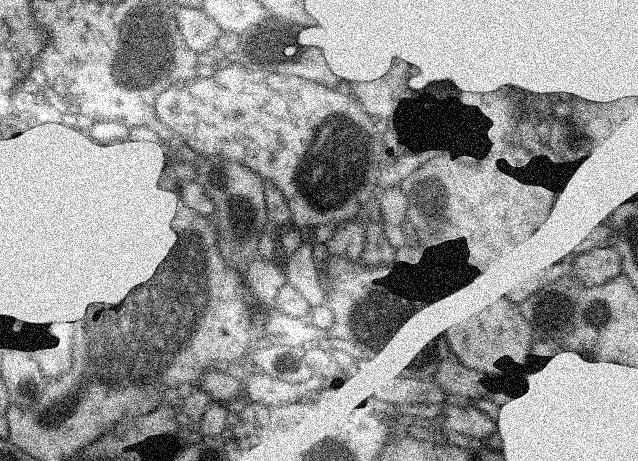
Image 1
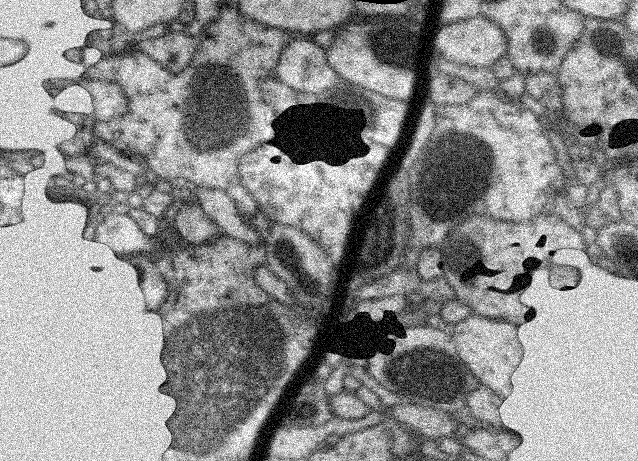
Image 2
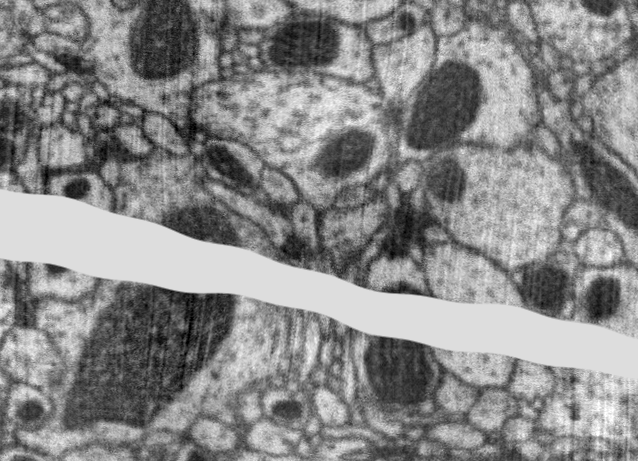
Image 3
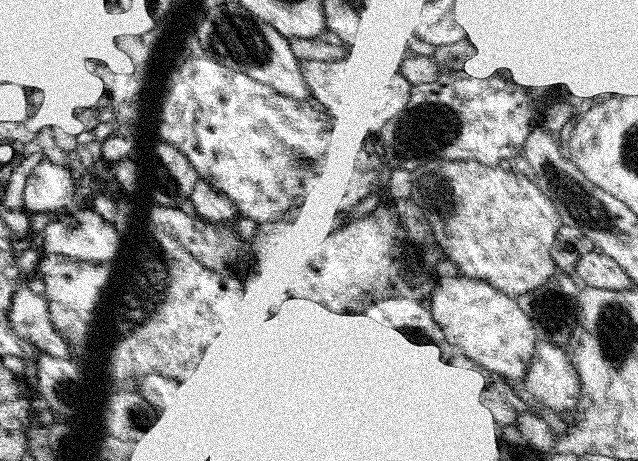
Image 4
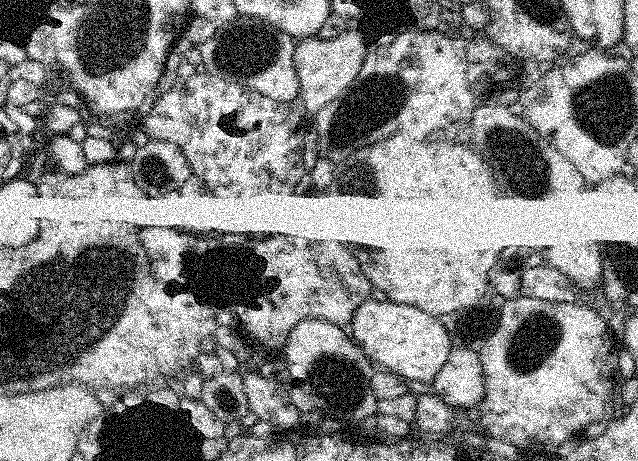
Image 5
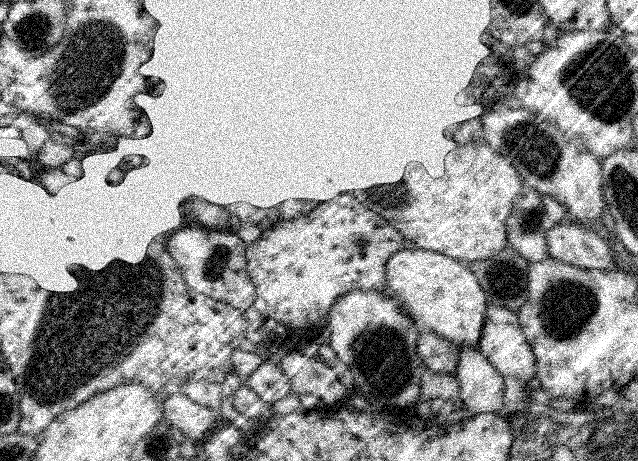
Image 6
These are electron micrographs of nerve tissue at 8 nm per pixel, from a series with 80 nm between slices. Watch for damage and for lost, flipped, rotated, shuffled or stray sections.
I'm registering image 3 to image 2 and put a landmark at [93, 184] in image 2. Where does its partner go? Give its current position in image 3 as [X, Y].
[42, 95]

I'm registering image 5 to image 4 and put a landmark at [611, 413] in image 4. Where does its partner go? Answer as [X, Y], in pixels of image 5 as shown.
[509, 403]

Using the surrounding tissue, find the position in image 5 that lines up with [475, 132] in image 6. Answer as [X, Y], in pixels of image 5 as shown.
[459, 129]

